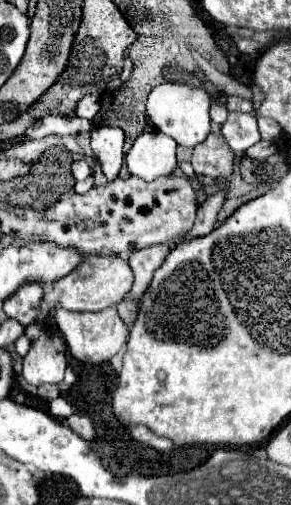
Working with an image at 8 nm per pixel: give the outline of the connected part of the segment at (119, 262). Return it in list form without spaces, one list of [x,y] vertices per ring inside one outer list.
[[[87,256],[87,262],[83,262],[83,266],[79,266],[79,270],[75,270],[75,274],[61,278],[59,282],[53,284],[53,288],[49,292],[45,292],[37,322],[43,324],[57,306],[61,306],[65,310],[73,310],[73,312],[105,310],[109,306],[115,306],[131,290],[131,286],[133,286],[133,272],[123,258],[119,258],[119,256]]]

